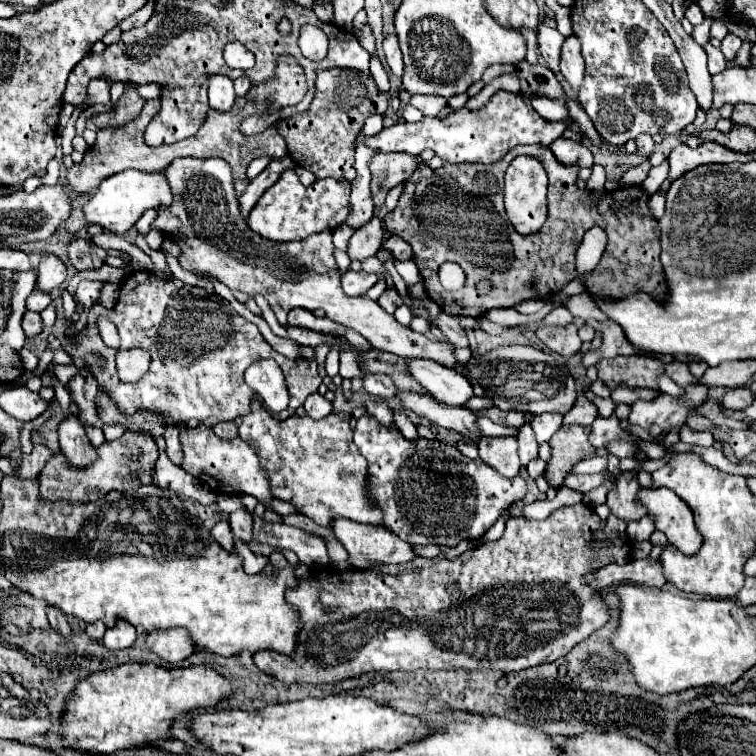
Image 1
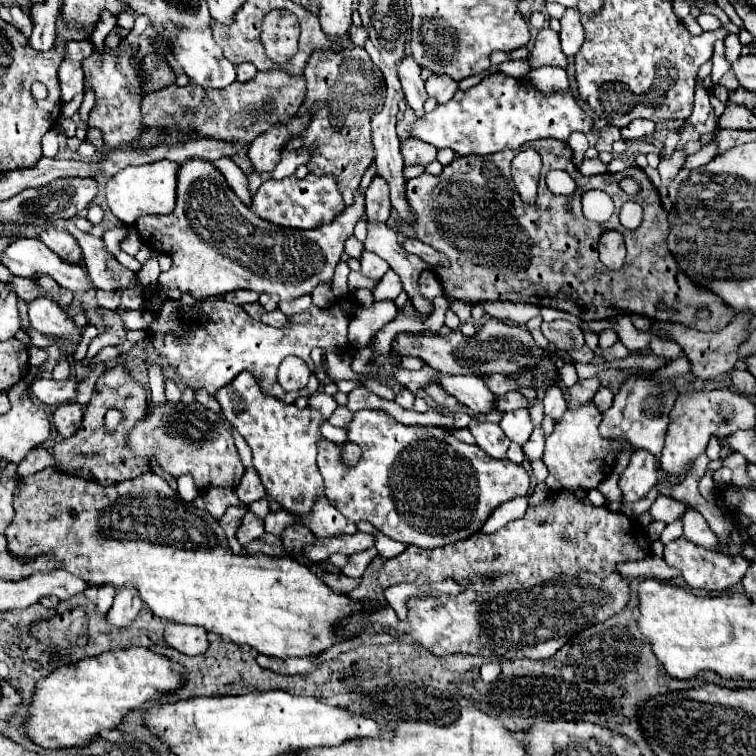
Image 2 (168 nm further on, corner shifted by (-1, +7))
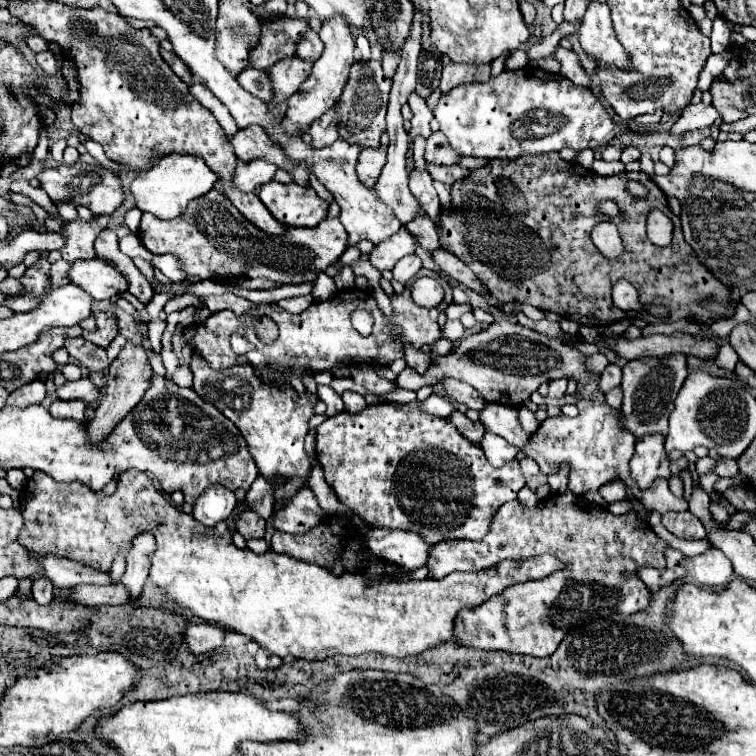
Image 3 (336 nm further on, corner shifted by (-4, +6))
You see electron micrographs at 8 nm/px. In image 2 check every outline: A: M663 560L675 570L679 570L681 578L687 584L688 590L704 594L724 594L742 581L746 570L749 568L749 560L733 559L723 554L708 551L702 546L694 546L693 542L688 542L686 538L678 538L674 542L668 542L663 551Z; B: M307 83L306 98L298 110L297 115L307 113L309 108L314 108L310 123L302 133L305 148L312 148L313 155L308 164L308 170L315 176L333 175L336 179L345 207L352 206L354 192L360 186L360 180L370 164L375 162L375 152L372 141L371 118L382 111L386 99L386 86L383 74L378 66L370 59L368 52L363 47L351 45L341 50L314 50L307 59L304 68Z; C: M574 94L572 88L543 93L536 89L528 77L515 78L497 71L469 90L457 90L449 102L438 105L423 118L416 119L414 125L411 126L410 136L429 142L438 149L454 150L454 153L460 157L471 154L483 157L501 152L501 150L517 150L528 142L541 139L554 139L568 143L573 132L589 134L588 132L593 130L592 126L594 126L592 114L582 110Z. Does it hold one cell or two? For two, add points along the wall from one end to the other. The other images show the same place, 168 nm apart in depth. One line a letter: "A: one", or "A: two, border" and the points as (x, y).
A: one
B: one
C: one

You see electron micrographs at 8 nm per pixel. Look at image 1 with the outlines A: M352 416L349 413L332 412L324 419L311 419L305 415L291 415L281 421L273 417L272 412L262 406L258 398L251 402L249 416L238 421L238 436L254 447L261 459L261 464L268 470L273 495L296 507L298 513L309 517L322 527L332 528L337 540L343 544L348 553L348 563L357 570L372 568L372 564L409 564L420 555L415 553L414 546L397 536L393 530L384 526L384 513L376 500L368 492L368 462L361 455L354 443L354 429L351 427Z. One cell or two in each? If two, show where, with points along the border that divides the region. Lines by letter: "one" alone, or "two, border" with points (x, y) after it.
A: two, border (383, 526), (340, 517), (332, 524), (332, 527)

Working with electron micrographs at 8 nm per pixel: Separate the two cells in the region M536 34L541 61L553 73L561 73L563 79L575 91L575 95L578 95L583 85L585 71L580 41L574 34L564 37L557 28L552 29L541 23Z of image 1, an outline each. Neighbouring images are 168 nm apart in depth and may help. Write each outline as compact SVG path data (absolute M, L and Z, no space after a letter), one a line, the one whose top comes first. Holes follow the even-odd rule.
M538 25L536 31L538 37L538 53L541 61L551 69L553 73L560 73L561 48L563 48L566 37L561 35L557 28L552 29L547 25Z
M572 34L566 37L563 48L561 48L560 73L563 75L563 79L571 85L575 95L580 93L584 71L585 65L580 41Z

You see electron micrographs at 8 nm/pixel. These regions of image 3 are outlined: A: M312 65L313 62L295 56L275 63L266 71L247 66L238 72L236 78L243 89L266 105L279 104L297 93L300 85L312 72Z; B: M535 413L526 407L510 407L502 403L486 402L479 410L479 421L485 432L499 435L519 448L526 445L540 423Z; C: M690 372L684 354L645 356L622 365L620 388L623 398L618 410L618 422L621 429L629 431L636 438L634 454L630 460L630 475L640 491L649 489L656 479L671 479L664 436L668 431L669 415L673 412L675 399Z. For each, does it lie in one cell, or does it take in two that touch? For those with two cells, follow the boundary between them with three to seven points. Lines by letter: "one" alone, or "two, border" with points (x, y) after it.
A: two, border (267, 70), (266, 74), (271, 87), (271, 103)
B: two, border (519, 407), (517, 409), (518, 423), (529, 436)
C: two, border (663, 436), (657, 433), (645, 434), (636, 440)

